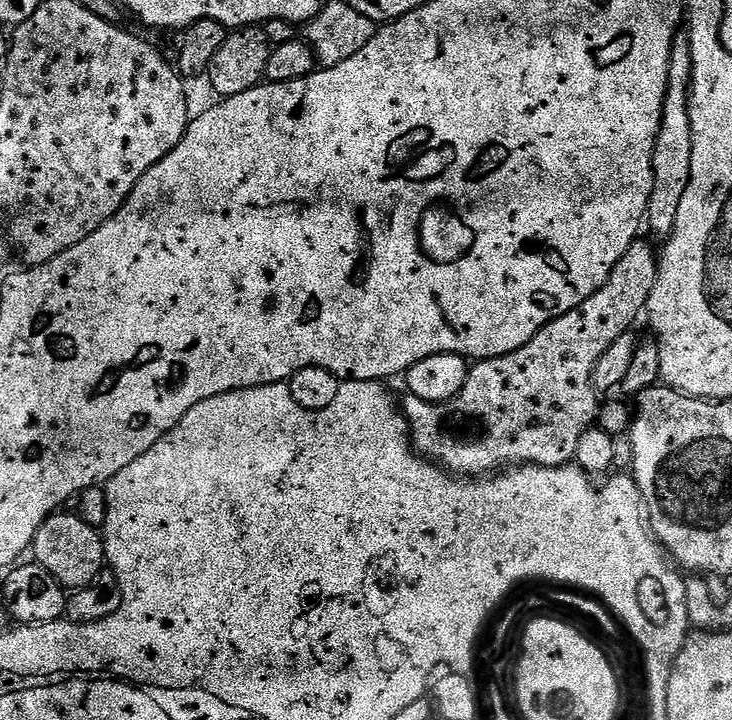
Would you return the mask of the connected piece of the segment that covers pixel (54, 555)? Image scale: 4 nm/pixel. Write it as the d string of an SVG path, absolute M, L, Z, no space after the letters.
M68 510L57 511L49 520L42 522L38 534L30 549L35 563L43 566L65 590L85 588L100 572L105 571L103 535L90 526L81 516L68 513Z

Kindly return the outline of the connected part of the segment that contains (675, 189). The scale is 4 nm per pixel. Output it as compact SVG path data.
M677 35L670 54L668 93L662 106L660 133L654 142L654 190L648 203L646 228L660 238L667 238L678 219L678 205L690 186L690 154L694 154L694 130L690 126L688 91L692 89L692 42L687 35Z

